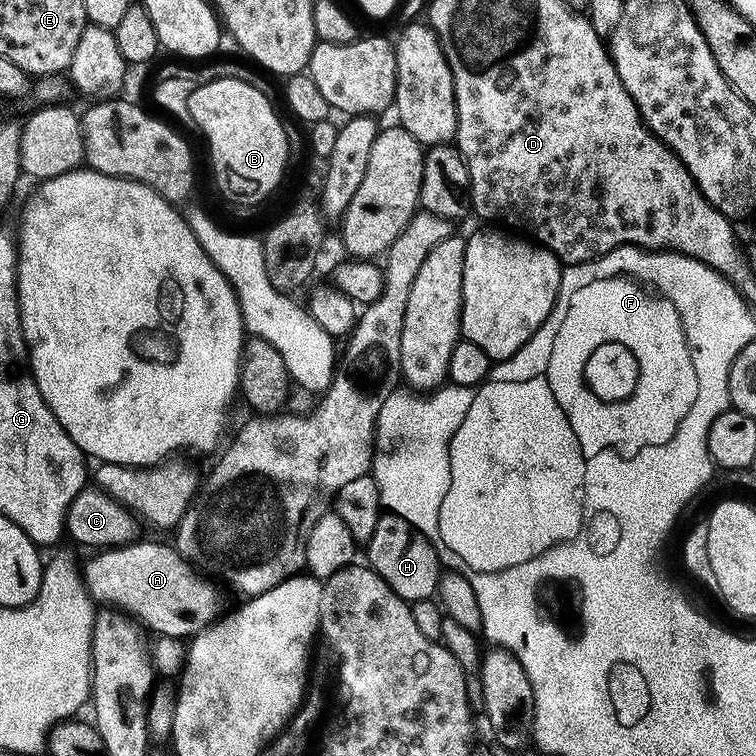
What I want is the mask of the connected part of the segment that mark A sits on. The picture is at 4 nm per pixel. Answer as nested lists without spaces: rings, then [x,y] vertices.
[[[144,538],[135,544],[125,544],[123,548],[105,548],[89,556],[92,557],[89,558],[88,564],[86,560],[82,571],[84,585],[87,586],[93,601],[100,603],[101,600],[104,606],[111,606],[135,618],[145,629],[148,627],[150,631],[156,632],[152,634],[157,637],[191,638],[217,619],[215,586],[210,581],[203,580],[200,577],[203,575],[187,560],[183,560],[171,543],[155,544],[154,541]]]

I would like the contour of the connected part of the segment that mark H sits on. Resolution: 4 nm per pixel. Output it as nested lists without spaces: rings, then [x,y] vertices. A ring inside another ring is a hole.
[[[391,514],[381,515],[373,536],[366,543],[366,549],[368,549],[367,567],[373,568],[382,578],[382,582],[386,582],[390,590],[394,590],[394,594],[409,602],[430,600],[437,595],[442,575],[441,553],[437,545],[429,537],[422,535],[406,518]]]

